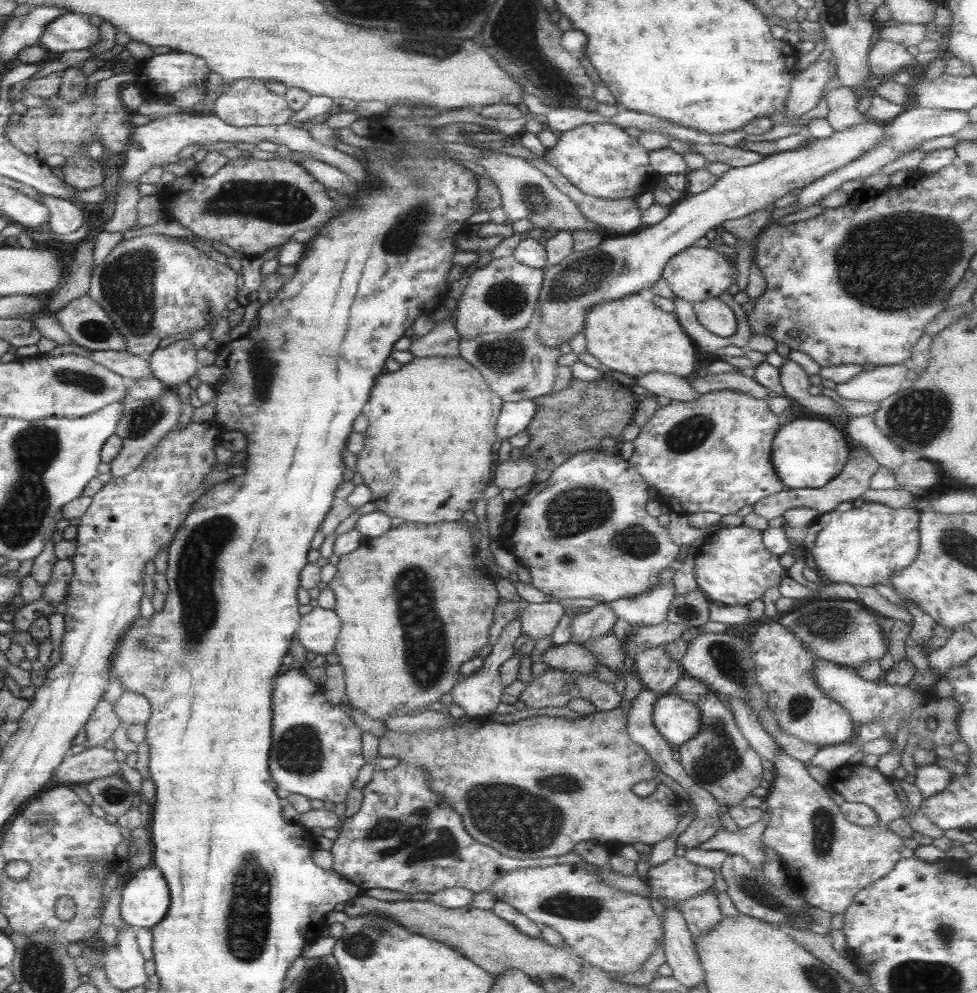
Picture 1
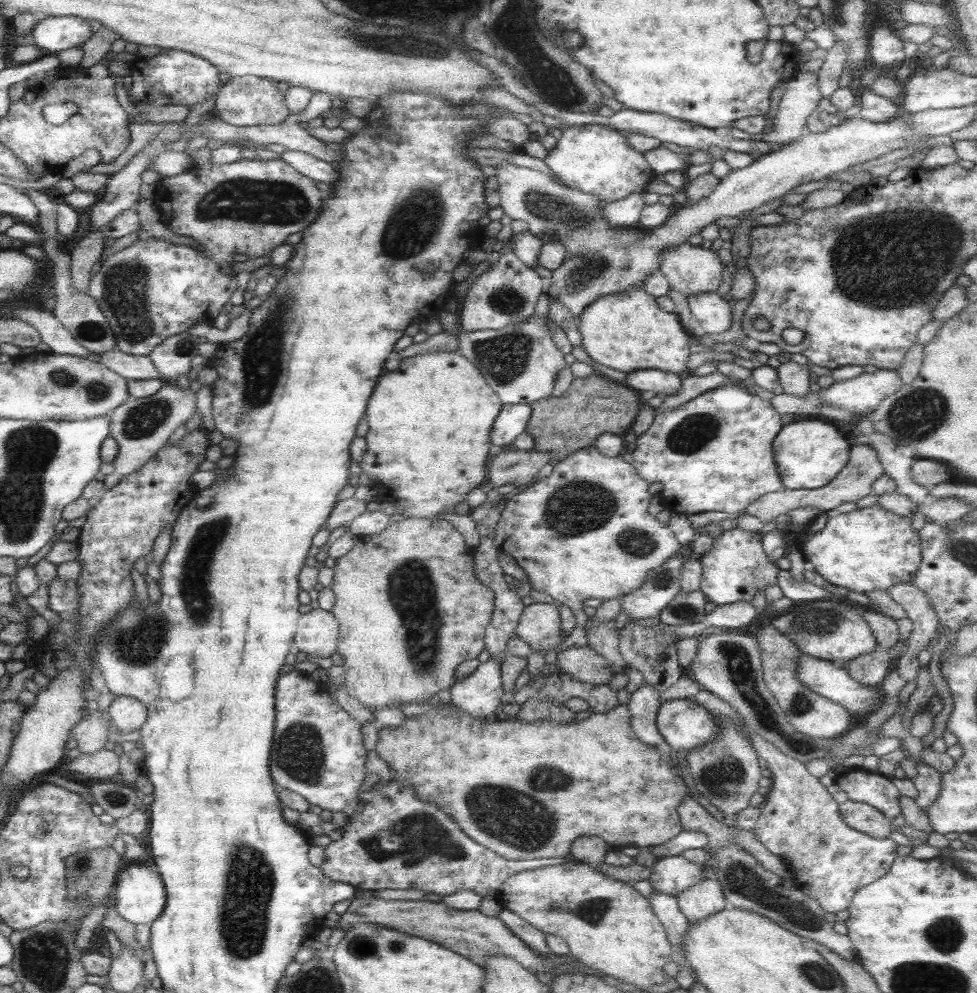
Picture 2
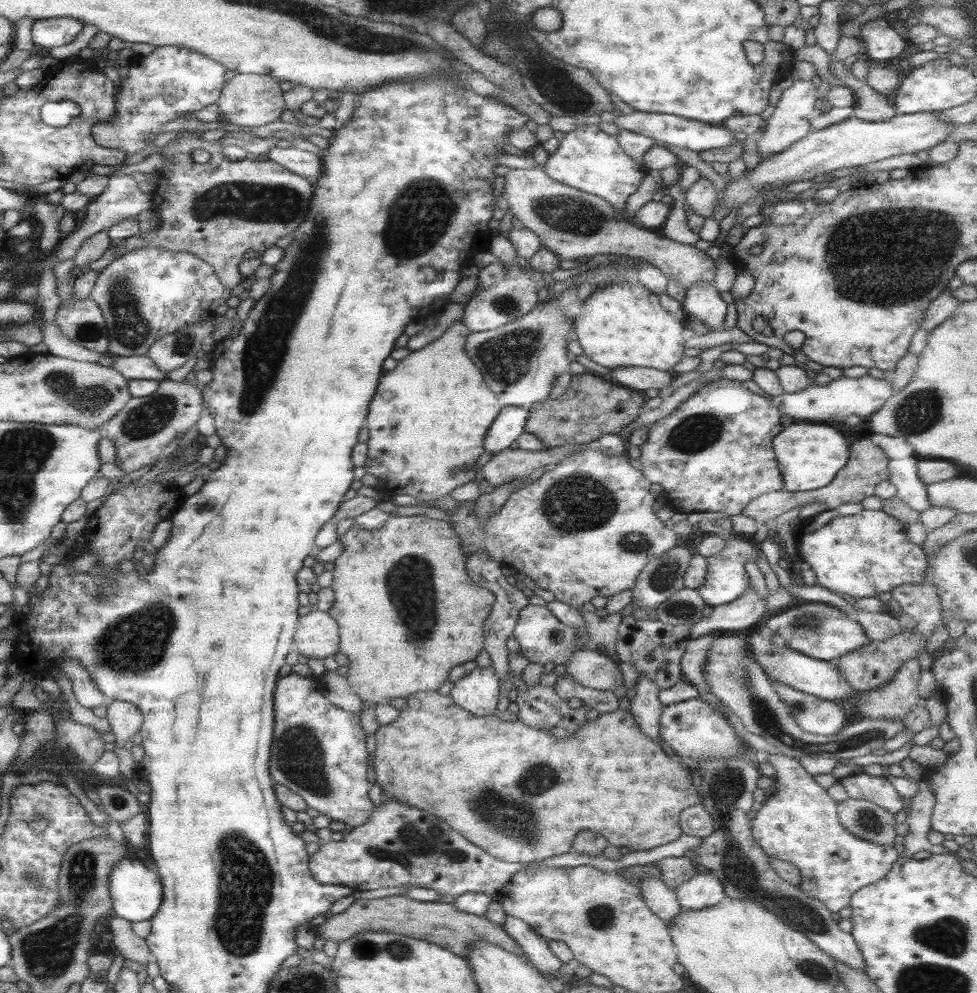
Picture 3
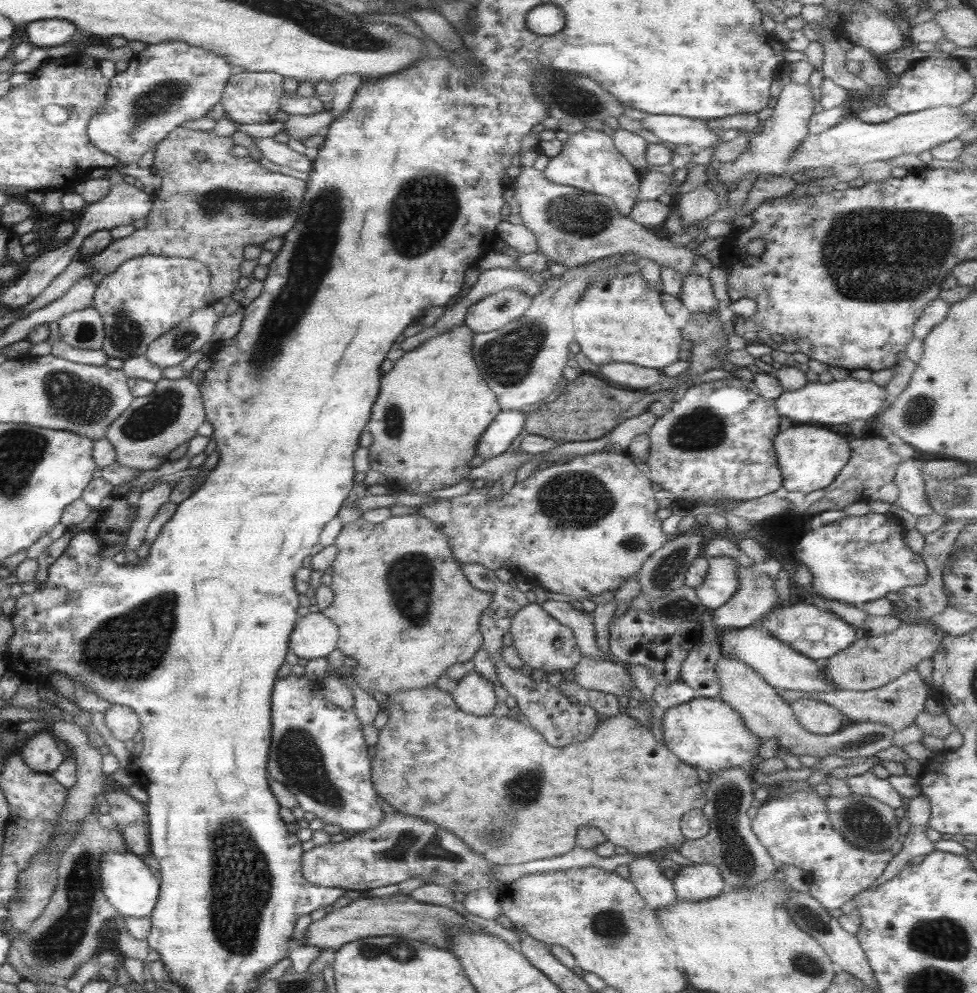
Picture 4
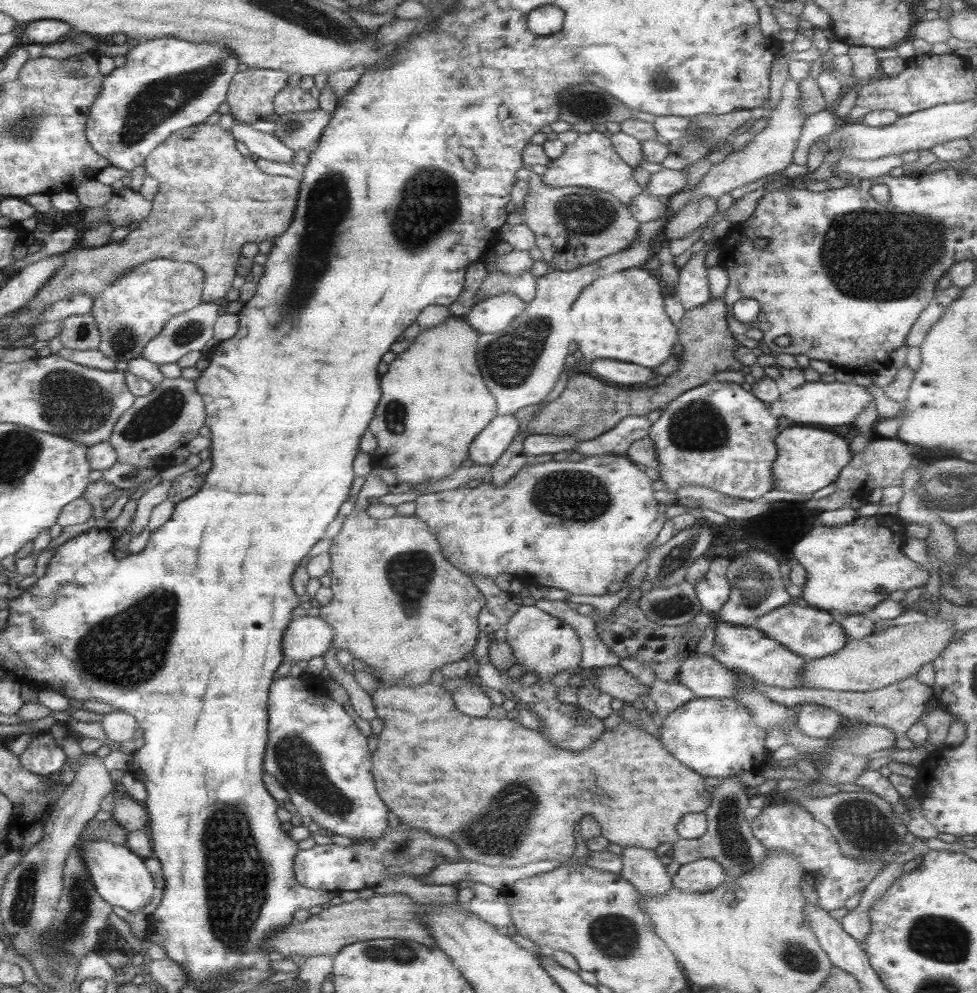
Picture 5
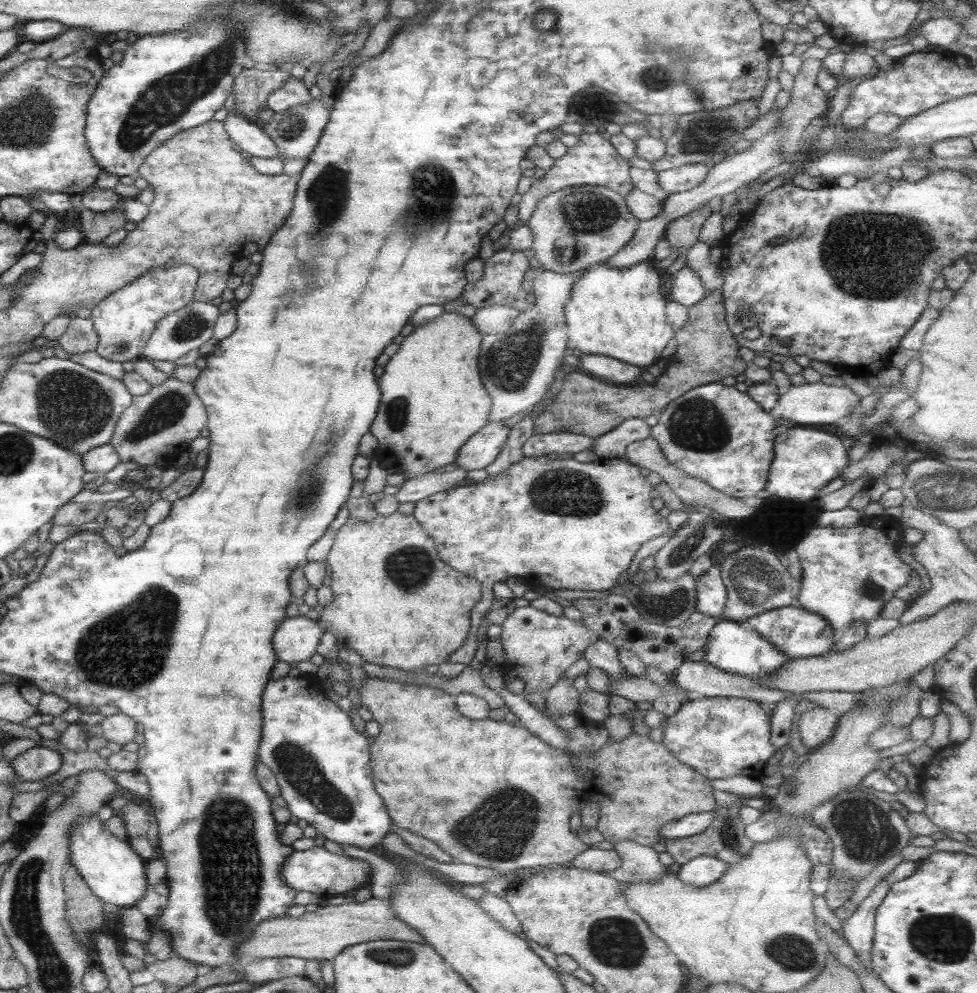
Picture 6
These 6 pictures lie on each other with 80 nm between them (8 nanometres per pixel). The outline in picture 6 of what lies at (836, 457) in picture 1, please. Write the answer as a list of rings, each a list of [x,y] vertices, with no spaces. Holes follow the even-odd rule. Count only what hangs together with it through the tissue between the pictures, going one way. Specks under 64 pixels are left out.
[[[791,428],[787,432],[777,432],[764,489],[782,502],[785,499],[795,499],[809,508],[816,492],[840,476],[848,463],[845,446],[832,434],[809,428]]]

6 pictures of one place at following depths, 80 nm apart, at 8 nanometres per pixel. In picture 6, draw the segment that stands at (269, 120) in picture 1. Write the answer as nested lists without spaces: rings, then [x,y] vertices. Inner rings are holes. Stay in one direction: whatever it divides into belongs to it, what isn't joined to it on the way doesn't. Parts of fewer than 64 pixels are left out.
[[[251,67],[243,69],[232,82],[233,113],[243,118],[255,118],[260,108],[266,107],[266,100],[270,92],[279,88],[290,73],[277,68],[259,70]]]

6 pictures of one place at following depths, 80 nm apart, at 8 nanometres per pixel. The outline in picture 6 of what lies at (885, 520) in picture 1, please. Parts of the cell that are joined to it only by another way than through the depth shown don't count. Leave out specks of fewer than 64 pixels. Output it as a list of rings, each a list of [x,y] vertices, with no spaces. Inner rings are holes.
[[[871,526],[813,528],[799,540],[799,544],[795,546],[795,554],[797,554],[802,570],[797,602],[802,609],[825,619],[831,632],[843,632],[843,628],[847,628],[848,624],[854,622],[867,624],[875,620],[883,604],[894,596],[898,588],[907,584],[910,579],[909,574],[912,572],[912,569],[899,559],[895,546],[887,534]]]

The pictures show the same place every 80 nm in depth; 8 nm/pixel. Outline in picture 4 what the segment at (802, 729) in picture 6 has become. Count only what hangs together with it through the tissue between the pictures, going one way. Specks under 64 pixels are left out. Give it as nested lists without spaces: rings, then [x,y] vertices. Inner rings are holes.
[[[807,696],[793,700],[790,708],[795,720],[803,730],[813,734],[833,734],[846,723],[844,717],[831,706],[811,700]]]

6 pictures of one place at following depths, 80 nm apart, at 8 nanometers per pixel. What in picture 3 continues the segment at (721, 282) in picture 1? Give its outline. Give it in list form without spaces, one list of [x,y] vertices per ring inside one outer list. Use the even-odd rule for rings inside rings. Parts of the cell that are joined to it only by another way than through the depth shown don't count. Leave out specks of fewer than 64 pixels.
[[[541,167],[507,170],[503,174],[503,196],[507,200],[507,212],[515,217],[523,228],[533,232],[539,239],[540,246],[557,253],[560,260],[577,262],[585,257],[593,257],[595,254],[616,254],[635,257],[647,261],[651,266],[658,268],[668,280],[676,280],[679,286],[687,291],[692,284],[713,280],[715,274],[714,260],[705,251],[700,251],[694,245],[681,244],[667,238],[659,238],[647,229],[633,225],[631,221],[619,221],[613,207],[603,199],[589,195],[566,185],[559,184],[548,178]]]

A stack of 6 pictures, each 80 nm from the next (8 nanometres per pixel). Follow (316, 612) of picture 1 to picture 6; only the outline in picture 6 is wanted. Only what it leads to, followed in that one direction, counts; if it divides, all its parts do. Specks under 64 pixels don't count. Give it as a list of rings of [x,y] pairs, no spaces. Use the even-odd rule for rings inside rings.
[[[305,615],[281,620],[271,637],[271,648],[277,662],[295,665],[301,661],[309,661],[317,653],[315,649],[323,633],[323,625]]]

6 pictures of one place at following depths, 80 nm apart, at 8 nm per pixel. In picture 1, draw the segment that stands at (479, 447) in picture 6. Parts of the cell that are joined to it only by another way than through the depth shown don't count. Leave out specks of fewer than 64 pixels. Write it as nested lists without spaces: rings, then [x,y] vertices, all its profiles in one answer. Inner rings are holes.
[[[532,399],[504,401],[493,430],[495,438],[508,440],[517,432],[522,432],[529,424],[535,411],[536,406]]]

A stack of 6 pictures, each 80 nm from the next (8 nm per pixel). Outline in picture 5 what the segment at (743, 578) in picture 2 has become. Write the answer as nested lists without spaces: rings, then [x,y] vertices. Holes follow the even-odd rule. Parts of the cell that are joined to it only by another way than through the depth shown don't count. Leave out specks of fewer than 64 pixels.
[[[710,557],[703,578],[694,584],[696,599],[703,612],[714,614],[727,600],[730,584],[726,577],[726,570],[729,563],[727,557]]]

